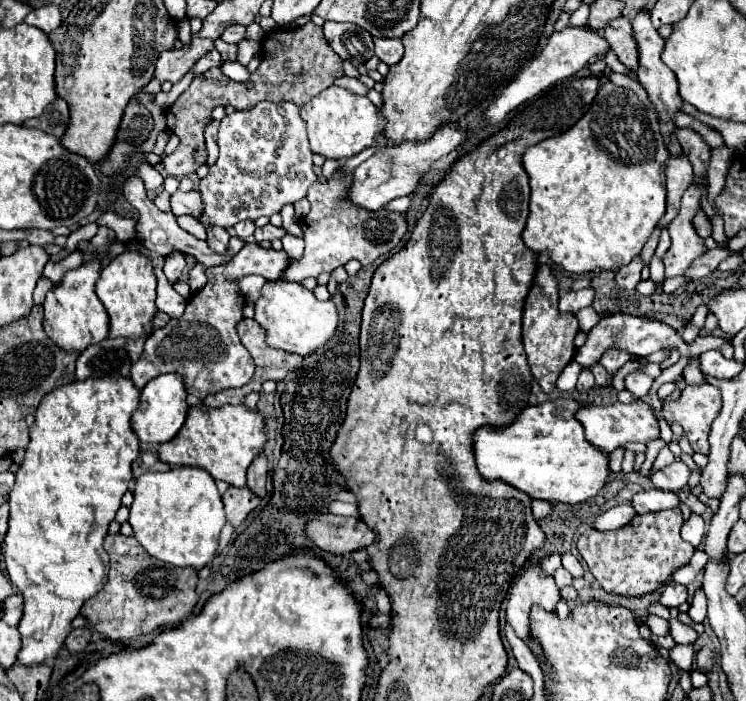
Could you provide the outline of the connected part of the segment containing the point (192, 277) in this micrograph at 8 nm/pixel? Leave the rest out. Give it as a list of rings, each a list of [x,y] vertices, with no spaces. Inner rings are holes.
[[[195,265],[191,271],[189,271],[189,287],[191,291],[199,291],[203,289],[203,285],[207,283],[207,275],[205,275],[205,267],[203,265]]]

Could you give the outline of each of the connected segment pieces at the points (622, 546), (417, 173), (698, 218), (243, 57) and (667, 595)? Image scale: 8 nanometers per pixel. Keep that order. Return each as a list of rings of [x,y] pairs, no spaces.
[[[681,509],[635,515],[635,519],[629,525],[617,531],[587,529],[579,537],[577,549],[607,593],[643,597],[647,593],[655,593],[657,589],[661,589],[673,575],[673,571],[689,563],[695,547],[681,539],[681,523]]]
[[[457,123],[443,125],[429,141],[425,143],[413,143],[405,141],[399,145],[387,145],[385,151],[373,155],[365,163],[361,163],[357,169],[353,169],[353,183],[347,191],[347,199],[353,201],[353,205],[367,209],[367,211],[379,211],[389,201],[397,197],[411,195],[419,183],[419,179],[431,169],[431,161],[437,161],[439,157],[451,153],[457,149],[459,143],[463,143],[465,133],[459,129]]]
[[[699,211],[699,213],[695,215],[695,229],[697,229],[697,233],[699,233],[703,239],[711,237],[711,223],[709,223],[709,217],[707,217],[703,211]]]
[[[243,39],[243,41],[239,41],[239,53],[237,53],[237,61],[241,63],[241,65],[247,65],[257,53],[259,53],[259,43],[255,43],[255,41],[249,41],[249,39]]]
[[[667,583],[667,585],[663,587],[663,593],[661,593],[659,603],[665,605],[665,607],[679,607],[679,605],[685,603],[687,599],[689,599],[689,595],[687,595],[687,587],[685,587],[685,585]]]

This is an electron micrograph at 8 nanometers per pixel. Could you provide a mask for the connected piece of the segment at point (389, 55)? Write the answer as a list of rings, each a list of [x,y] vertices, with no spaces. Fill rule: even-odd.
[[[377,37],[375,39],[375,55],[387,65],[395,65],[403,57],[403,45],[399,39]]]

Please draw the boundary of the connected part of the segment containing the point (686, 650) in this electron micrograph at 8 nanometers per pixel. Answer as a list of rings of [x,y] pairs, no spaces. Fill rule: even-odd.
[[[675,645],[675,647],[671,649],[669,659],[671,659],[679,669],[683,669],[683,671],[691,671],[695,655],[697,655],[697,651],[695,651],[693,645]]]

